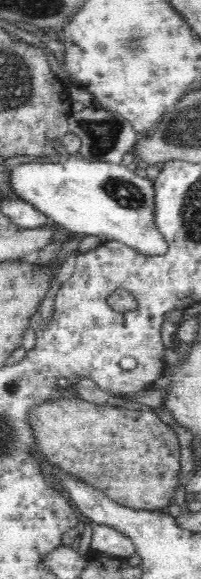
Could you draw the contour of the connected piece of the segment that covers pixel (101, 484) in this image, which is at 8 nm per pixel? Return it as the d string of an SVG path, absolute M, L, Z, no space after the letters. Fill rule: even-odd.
M67 388L64 398L46 400L30 408L30 429L38 440L38 450L48 462L57 466L63 474L75 476L79 482L89 484L119 506L134 510L160 510L170 504L180 470L180 442L174 429L164 423L154 410L123 409L94 404L82 400L72 388Z

